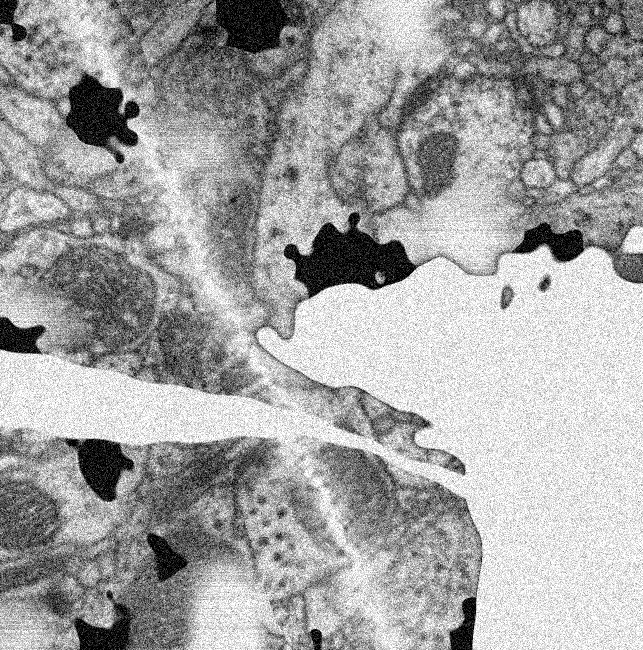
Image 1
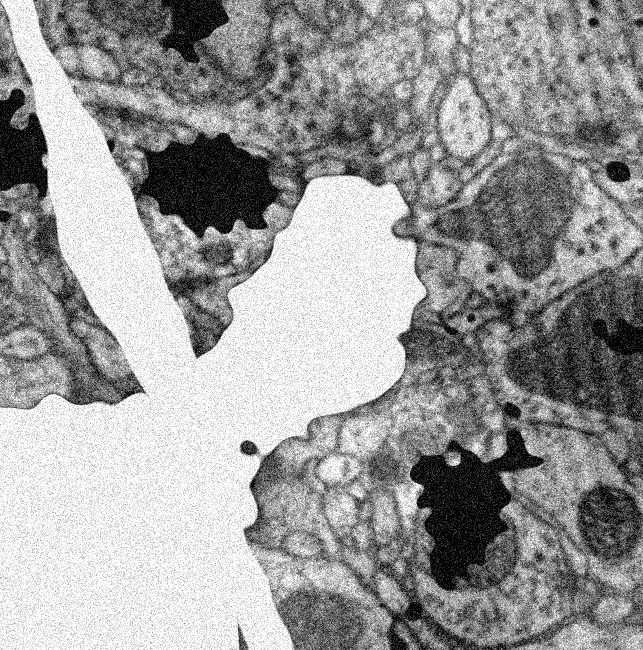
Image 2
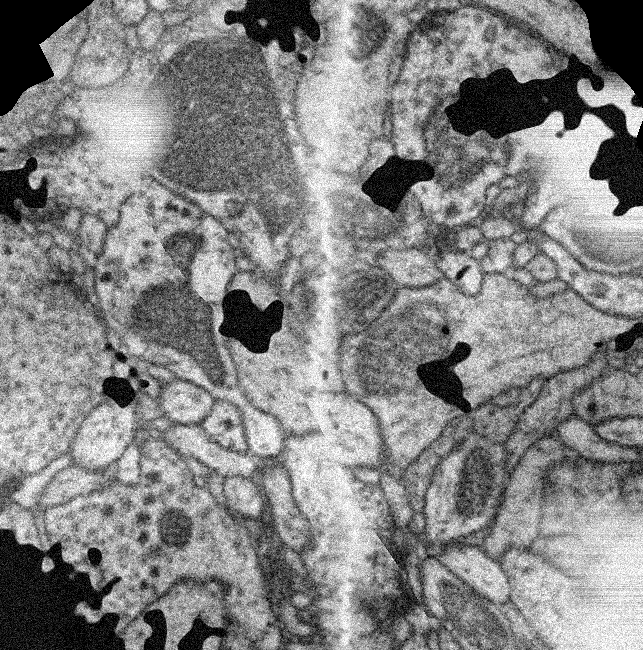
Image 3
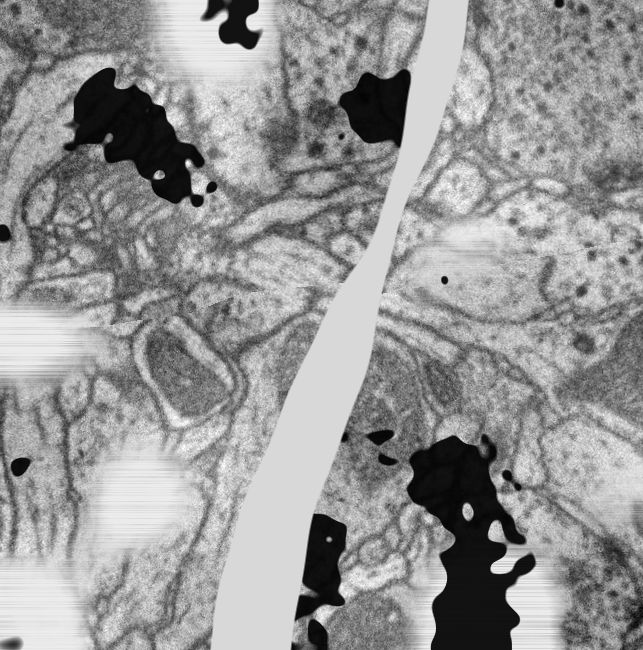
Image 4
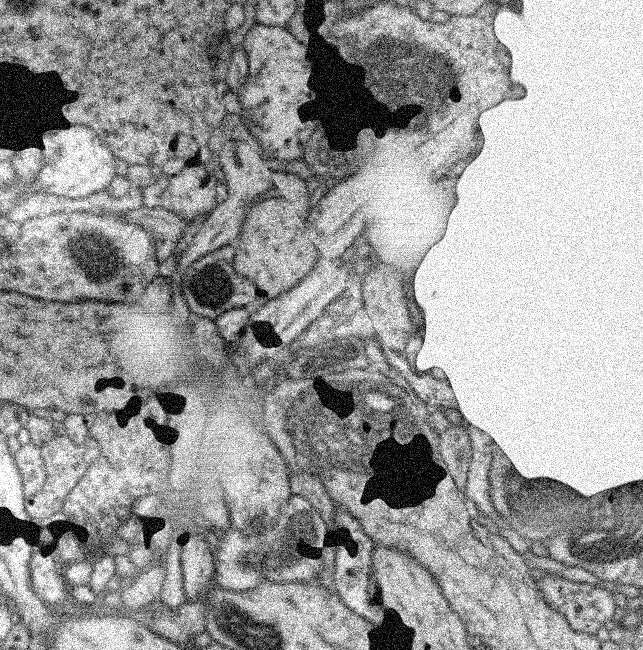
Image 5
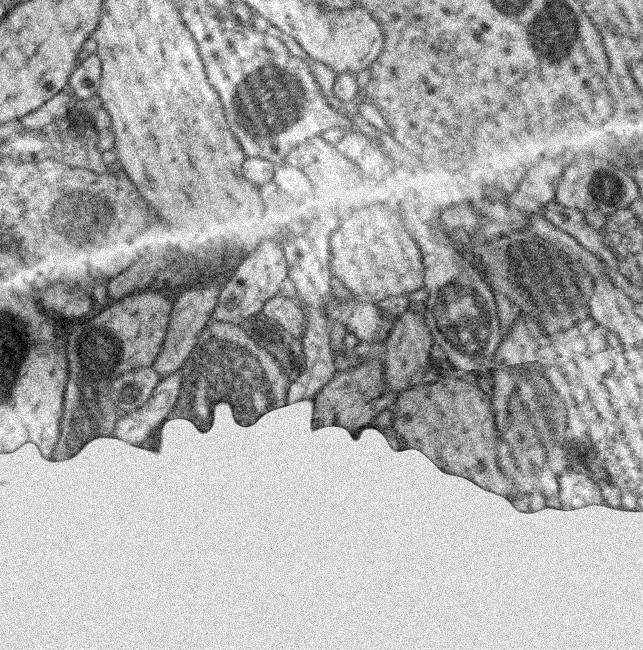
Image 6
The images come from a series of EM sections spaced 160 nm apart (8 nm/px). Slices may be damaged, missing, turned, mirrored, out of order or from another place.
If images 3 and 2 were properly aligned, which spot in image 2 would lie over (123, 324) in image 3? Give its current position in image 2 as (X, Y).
(540, 165)

